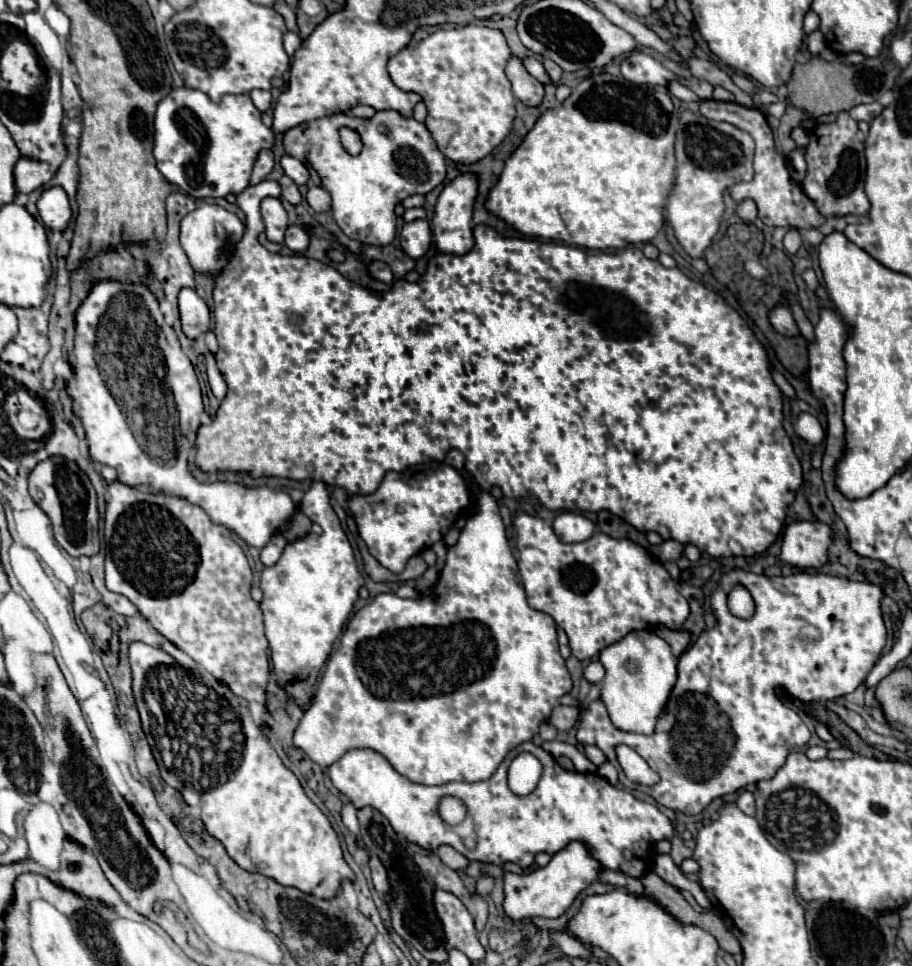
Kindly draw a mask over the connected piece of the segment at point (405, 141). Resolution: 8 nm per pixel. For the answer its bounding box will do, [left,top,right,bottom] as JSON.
[285,110,445,246]

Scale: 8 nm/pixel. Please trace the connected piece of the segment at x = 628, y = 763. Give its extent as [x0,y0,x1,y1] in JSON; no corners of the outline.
[615,744,659,786]

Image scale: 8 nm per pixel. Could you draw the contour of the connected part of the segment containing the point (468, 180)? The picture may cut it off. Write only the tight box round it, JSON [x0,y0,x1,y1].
[431,172,477,254]

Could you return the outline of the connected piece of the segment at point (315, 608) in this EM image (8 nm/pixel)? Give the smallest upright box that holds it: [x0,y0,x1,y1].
[261,482,363,706]

